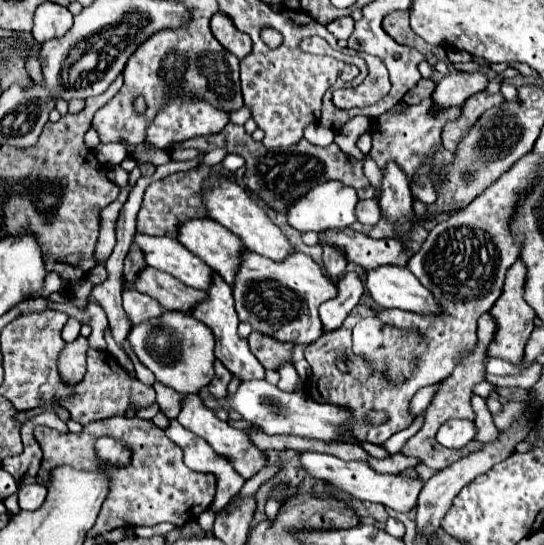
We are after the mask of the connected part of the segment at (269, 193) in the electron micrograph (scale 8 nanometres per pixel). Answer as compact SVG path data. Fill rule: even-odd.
M227 124L225 130L221 130L221 134L213 134L209 138L191 138L175 148L195 148L199 152L205 150L215 150L215 148L227 148L233 154L239 154L247 160L247 172L245 172L245 184L255 192L255 196L263 198L269 206L273 206L277 212L285 214L287 206L291 202L297 200L297 196L305 194L307 190L311 190L315 184L319 182L329 182L329 180L339 180L345 186L353 186L357 192L359 200L365 198L377 198L377 190L369 184L367 176L363 174L361 168L361 160L355 160L351 156L347 156L345 152L339 150L337 144L329 144L327 148L319 148L309 144L305 138L287 148L287 150L267 150L261 142L255 142L251 138L251 134L245 132L243 126L237 124ZM359 164L359 166L355 166Z

